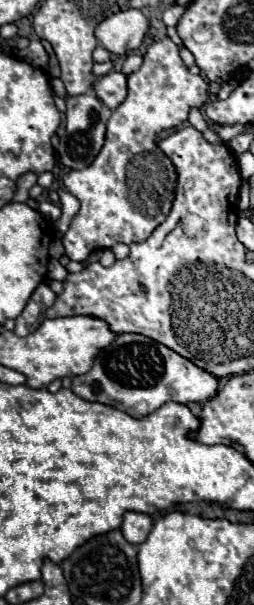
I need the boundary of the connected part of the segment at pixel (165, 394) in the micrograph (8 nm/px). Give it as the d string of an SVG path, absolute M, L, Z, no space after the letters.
M118 334L114 342L94 358L90 372L72 378L72 392L76 396L114 406L134 418L140 418L134 412L138 404L148 404L148 412L154 412L170 400L178 404L206 402L216 394L216 390L218 378L142 334Z

